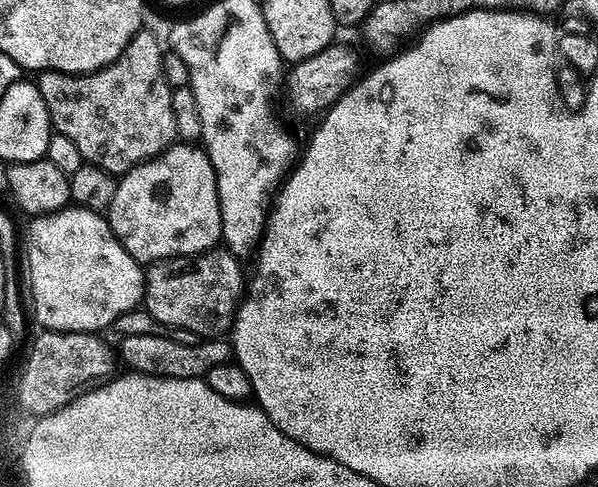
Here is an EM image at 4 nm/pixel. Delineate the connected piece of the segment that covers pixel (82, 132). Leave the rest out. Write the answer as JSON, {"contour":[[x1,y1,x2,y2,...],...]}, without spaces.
{"contour":[[143,27,130,39,117,61,94,73,60,73,54,69,38,72,35,84,39,87,39,95,43,95,43,103,47,103,52,132,67,135,79,150,82,162,114,175,126,173,139,163,158,157,178,140,175,114,171,111,174,88,163,75,164,58,162,38,160,41,149,27]]}

